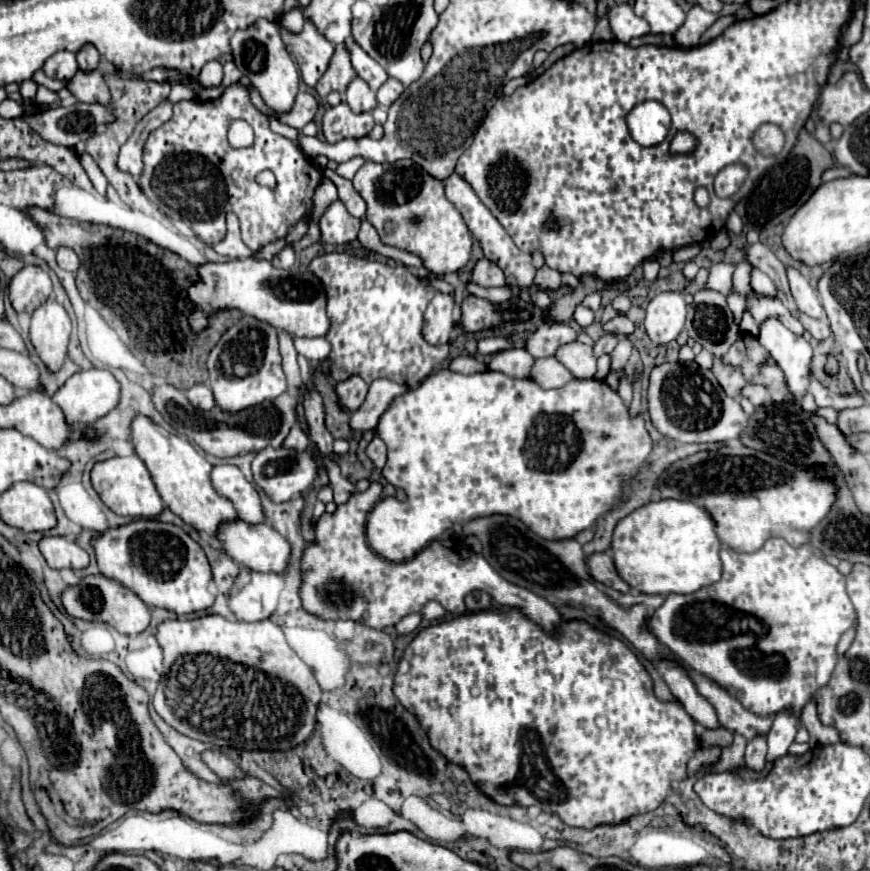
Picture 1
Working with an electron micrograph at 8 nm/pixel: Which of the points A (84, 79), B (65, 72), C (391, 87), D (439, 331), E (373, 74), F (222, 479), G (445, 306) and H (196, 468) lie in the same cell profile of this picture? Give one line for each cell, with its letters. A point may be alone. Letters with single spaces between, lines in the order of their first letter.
A
B
C
D G
E
F
H

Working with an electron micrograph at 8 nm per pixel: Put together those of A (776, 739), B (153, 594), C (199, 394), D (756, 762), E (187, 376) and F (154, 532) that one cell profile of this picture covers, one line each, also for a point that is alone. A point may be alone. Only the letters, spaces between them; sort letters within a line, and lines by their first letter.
A
B F
C
D
E

